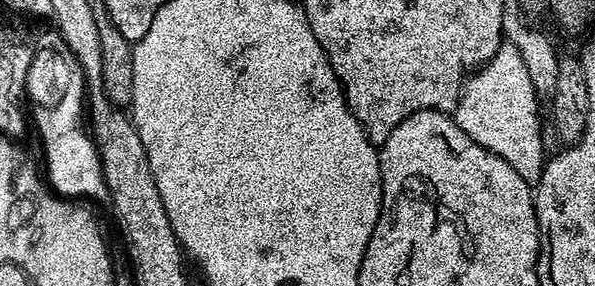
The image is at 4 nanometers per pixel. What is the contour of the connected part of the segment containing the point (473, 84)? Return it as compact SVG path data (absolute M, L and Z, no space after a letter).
M501 44L496 54L467 78L454 110L454 119L474 143L506 159L506 163L534 187L540 182L546 164L544 133L540 130L541 98L524 62L525 50L516 45Z

